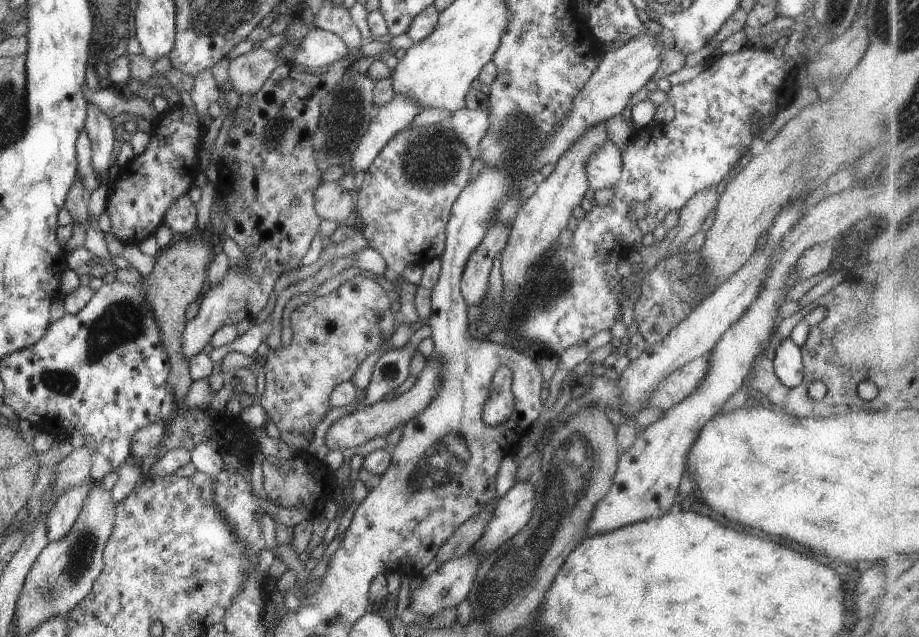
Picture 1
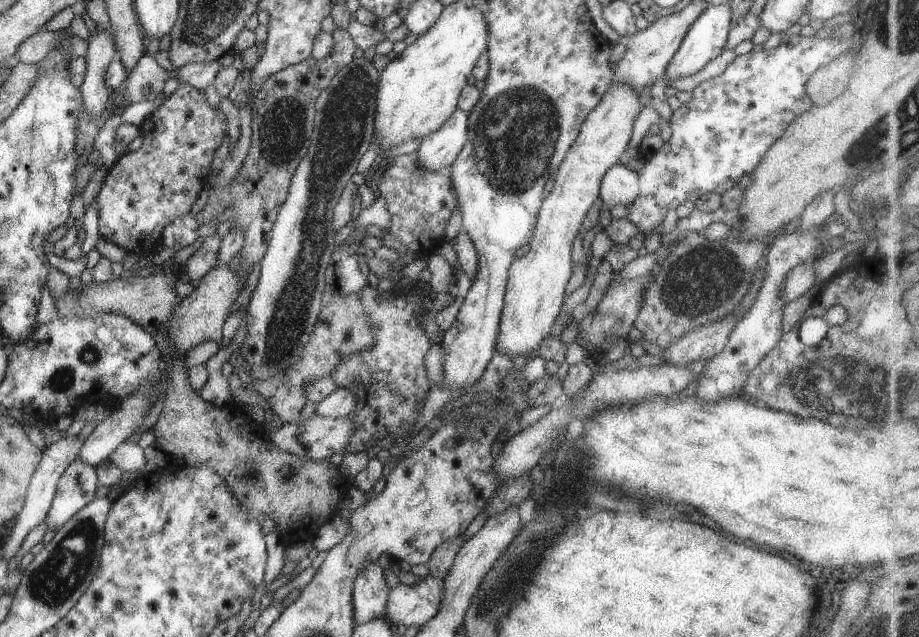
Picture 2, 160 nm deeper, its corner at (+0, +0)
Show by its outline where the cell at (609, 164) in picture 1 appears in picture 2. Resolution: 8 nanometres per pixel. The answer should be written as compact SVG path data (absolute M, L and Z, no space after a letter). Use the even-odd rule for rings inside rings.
M617 162L603 175L598 197L602 201L603 206L607 208L613 205L630 207L638 194L638 188L636 172Z

